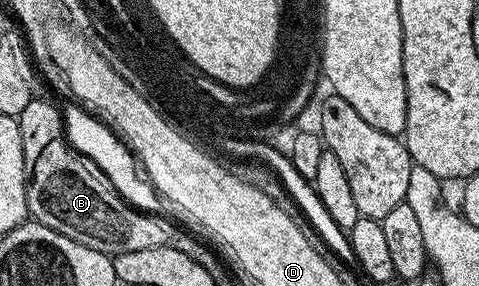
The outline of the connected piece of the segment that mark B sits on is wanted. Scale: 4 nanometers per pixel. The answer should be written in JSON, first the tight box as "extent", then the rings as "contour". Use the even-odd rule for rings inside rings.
{"extent":[17,99,175,255],"contour":[[[34,99],[17,118],[23,135],[25,194],[29,217],[41,225],[83,243],[100,253],[116,255],[127,251],[147,251],[147,247],[170,244],[175,232],[172,220],[157,213],[141,212],[117,193],[104,176],[69,143],[63,113],[49,101]]]}

